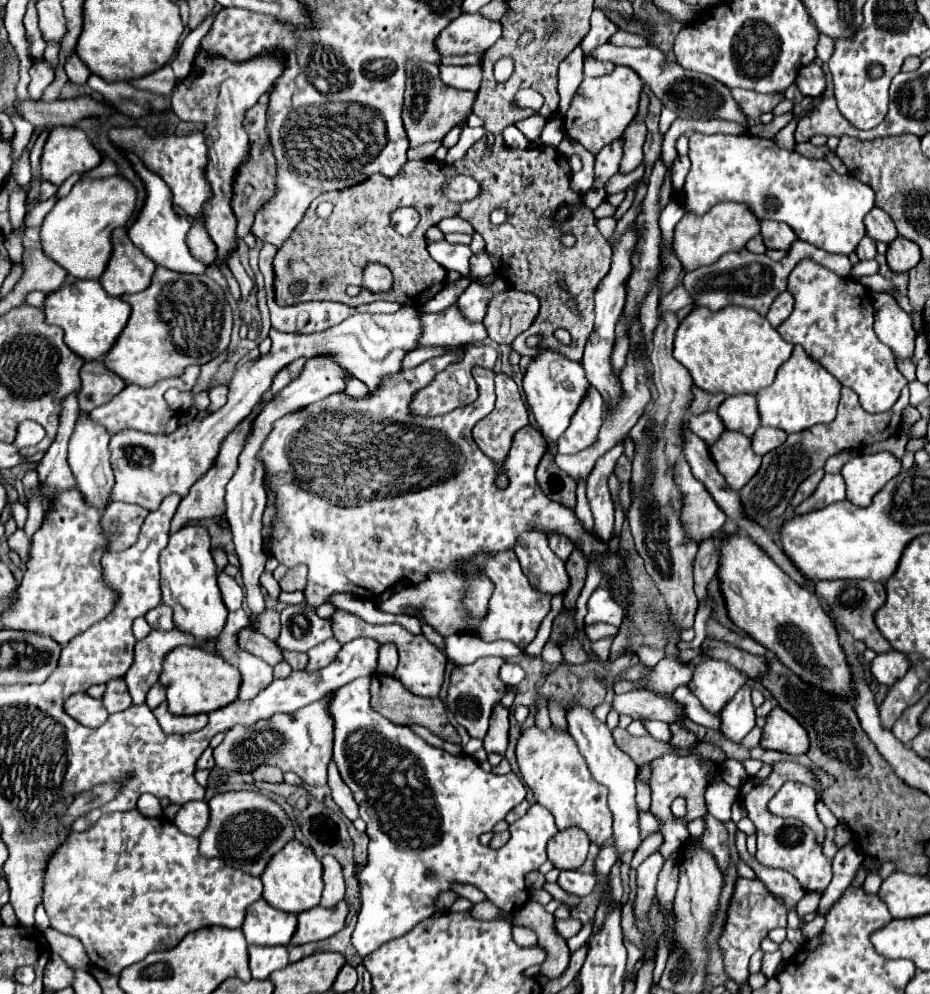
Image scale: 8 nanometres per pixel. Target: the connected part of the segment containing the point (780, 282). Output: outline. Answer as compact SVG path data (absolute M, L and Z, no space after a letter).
M797 239L791 245L789 255L783 261L775 263L767 255L755 255L755 253L747 253L747 251L725 253L717 263L707 265L707 267L699 267L691 273L685 273L683 285L693 295L695 305L703 305L711 311L719 311L727 305L741 305L741 307L749 307L749 309L759 311L759 315L767 315L775 297L787 289L787 277L801 259L813 259L815 263L835 271L837 275L849 277L849 257L847 255L831 255L831 253L811 245L811 243Z

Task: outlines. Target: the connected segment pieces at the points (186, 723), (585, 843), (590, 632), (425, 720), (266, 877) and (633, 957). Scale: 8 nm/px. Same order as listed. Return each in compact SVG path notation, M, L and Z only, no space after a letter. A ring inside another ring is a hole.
M161 703L157 709L153 709L161 729L165 733L177 733L177 735L185 735L185 733L193 733L193 731L199 731L207 725L207 715L201 713L201 715L189 715L189 717L183 717L183 715L171 715L169 709L167 709L167 703Z
M571 827L565 831L559 831L551 841L549 841L549 861L553 863L555 869L579 869L589 851L589 839L587 833Z
M595 623L595 625L587 627L587 637L595 641L595 639L601 639L601 637L615 635L615 631L617 631L617 627L611 627L609 623ZM611 629L613 629L613 633L611 633Z
M375 673L373 675L373 683L371 683L371 707L381 713L383 717L387 717L391 723L395 725L423 725L427 727L429 731L433 731L435 735L439 735L443 741L449 741L449 743L461 743L461 737L459 733L455 731L455 727L449 723L449 717L447 717L447 709L445 709L445 703L439 699L439 697L433 697L433 699L425 699L425 697L417 697L413 695L411 691L407 691L403 687L403 683L391 675L381 675L381 673Z
M293 839L283 847L283 851L279 851L271 859L265 873L261 875L261 881L263 881L263 899L271 907L297 915L297 911L303 913L319 905L323 893L323 867L321 861L311 851L311 847L305 847L303 843Z
M624 940L624 945L627 950L627 964L626 964L626 975L629 977L633 972L636 962L641 958L641 951L631 942Z

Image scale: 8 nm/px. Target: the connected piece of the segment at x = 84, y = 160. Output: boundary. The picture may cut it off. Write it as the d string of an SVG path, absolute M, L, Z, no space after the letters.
M53 127L41 155L41 177L61 185L75 171L89 171L101 163L99 151L79 127Z

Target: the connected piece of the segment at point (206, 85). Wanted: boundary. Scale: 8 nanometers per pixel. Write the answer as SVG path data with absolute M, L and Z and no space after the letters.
M199 49L195 65L201 71L199 77L193 81L193 87L185 87L180 83L174 88L172 109L183 121L197 121L205 125L203 135L207 139L207 181L211 183L213 195L207 201L207 207L203 207L203 215L207 231L213 243L217 245L221 259L225 259L227 253L235 249L237 225L235 215L229 207L231 185L239 165L245 163L249 151L249 139L243 129L245 111L251 109L263 93L271 91L273 83L281 77L283 55L273 51L247 63L229 63L227 59L209 59L209 55L203 53L203 49Z

